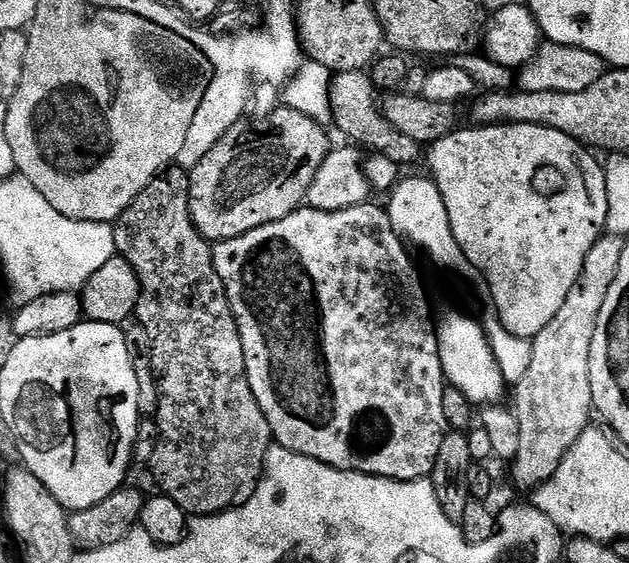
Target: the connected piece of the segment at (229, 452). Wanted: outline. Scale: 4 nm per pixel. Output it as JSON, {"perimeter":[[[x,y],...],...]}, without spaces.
{"perimeter":[[[171,165],[161,171],[150,184],[143,189],[140,197],[124,209],[124,213],[113,224],[114,250],[125,257],[128,265],[136,269],[136,277],[142,286],[142,300],[138,302],[136,319],[146,328],[150,335],[150,356],[154,373],[158,377],[158,409],[156,412],[156,426],[158,429],[158,448],[150,458],[149,470],[154,470],[154,479],[159,483],[161,494],[167,495],[180,509],[186,511],[187,516],[218,515],[222,511],[231,511],[233,507],[244,505],[256,493],[258,482],[262,480],[262,472],[266,470],[266,455],[272,446],[272,436],[268,417],[260,409],[256,397],[252,393],[252,385],[248,385],[246,366],[244,365],[244,345],[240,337],[240,329],[236,325],[236,317],[232,313],[232,305],[228,301],[228,293],[224,289],[224,281],[220,281],[220,273],[216,273],[214,252],[210,240],[205,239],[194,224],[190,212],[190,173],[185,167]]]}

